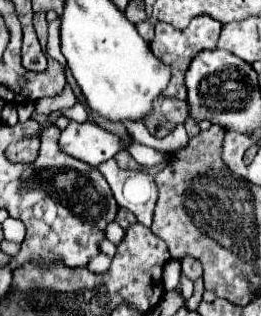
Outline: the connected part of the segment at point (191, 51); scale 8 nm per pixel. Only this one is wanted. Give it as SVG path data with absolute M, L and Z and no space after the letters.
M193 17L191 25L187 25L187 29L173 29L173 25L165 25L165 23L157 23L155 25L155 37L151 41L151 49L153 53L157 53L157 57L161 57L167 65L171 65L173 69L173 77L169 87L163 91L163 97L177 97L177 99L185 99L187 97L187 89L185 89L185 69L189 69L189 61L193 61L193 57L201 51L201 49L213 49L217 47L217 39L221 33L221 23L213 21L211 17Z

